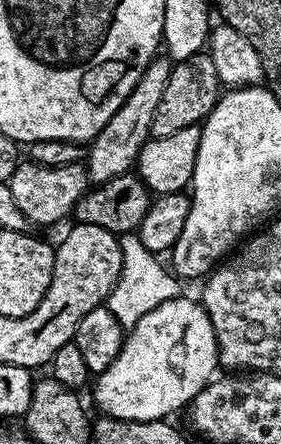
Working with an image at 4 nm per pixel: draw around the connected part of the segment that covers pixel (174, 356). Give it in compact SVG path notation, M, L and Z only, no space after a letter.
M185 297L169 298L159 304L159 308L151 308L151 312L147 312L147 316L143 316L143 320L139 320L126 333L119 356L111 360L104 372L96 375L92 383L93 398L102 415L124 422L160 422L168 419L168 414L173 414L176 410L184 411L193 397L213 381L219 370L215 328L200 301L192 302Z

